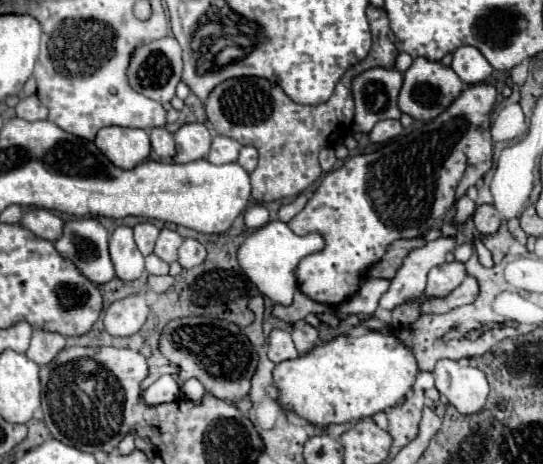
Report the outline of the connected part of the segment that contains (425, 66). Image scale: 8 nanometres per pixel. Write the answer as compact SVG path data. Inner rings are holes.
M424 57L414 59L412 67L404 73L404 85L400 89L398 97L398 107L402 113L408 113L416 121L430 121L438 117L450 103L462 93L462 81L460 77L446 65L438 61L428 61Z

